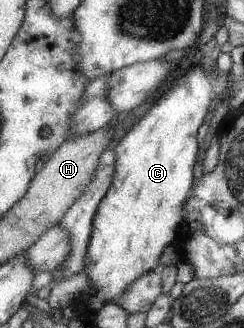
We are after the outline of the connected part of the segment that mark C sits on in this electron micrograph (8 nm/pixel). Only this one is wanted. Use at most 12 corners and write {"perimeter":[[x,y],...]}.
{"perimeter":[[226,73],[177,80],[115,147],[85,275],[113,302],[160,269]]}

